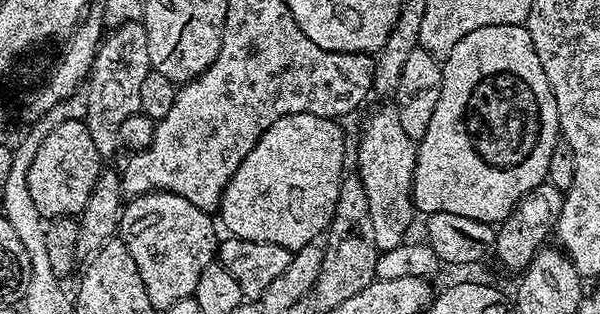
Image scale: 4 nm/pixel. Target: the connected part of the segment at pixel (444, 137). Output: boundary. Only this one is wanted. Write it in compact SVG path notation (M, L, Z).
M504 23L503 25L483 25L463 41L459 41L447 55L447 66L445 67L445 88L439 97L439 105L435 107L435 117L431 119L431 125L427 133L419 140L417 149L417 173L414 179L414 194L418 206L425 213L434 211L446 211L447 213L459 213L463 217L475 217L475 221L484 223L500 224L517 207L518 201L527 193L531 193L541 183L546 182L549 177L549 167L553 163L553 154L561 135L561 121L557 98L553 92L551 81L545 72L542 52L535 42L535 35L528 26L519 23Z

